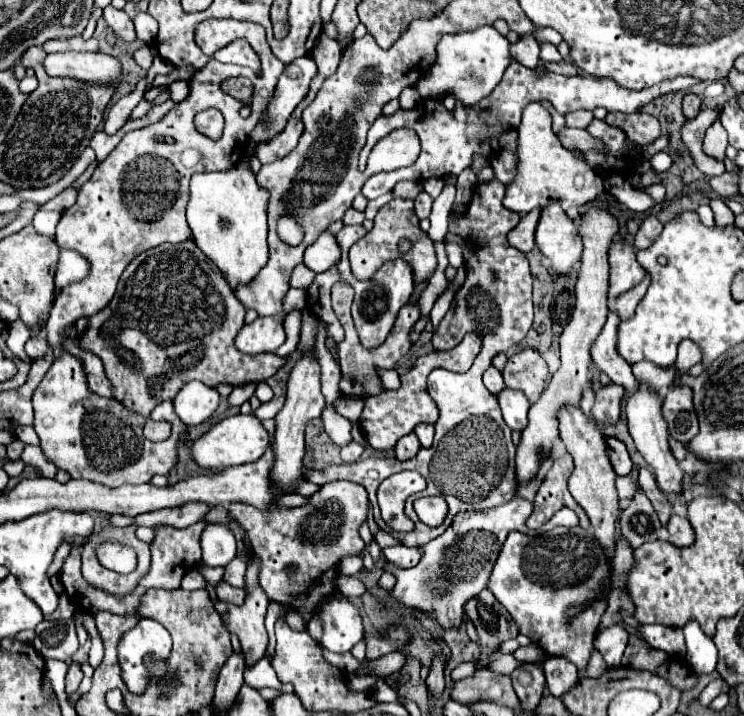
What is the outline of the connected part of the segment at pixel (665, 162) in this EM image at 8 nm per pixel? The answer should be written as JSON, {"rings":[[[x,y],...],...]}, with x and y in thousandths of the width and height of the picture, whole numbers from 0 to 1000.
{"rings":[[[895,209],[884,212],[882,218],[876,218],[876,221],[874,221],[874,226],[876,226],[876,235],[879,235],[882,240],[895,240],[895,237],[903,232],[903,221],[898,218],[898,212],[895,212]]]}

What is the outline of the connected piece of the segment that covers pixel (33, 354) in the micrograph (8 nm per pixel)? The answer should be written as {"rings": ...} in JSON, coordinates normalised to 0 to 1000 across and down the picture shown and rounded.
{"rings":[[[46,472],[46,475],[38,475],[35,478],[35,492],[43,503],[51,503],[51,500],[59,500],[62,492],[65,492],[65,478],[59,472]]]}

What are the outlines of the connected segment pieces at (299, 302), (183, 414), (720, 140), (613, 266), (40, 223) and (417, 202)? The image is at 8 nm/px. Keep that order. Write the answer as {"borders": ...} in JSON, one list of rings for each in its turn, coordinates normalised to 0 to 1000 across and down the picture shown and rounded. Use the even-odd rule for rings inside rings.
{"borders":[[[[390,402],[384,422],[382,422],[382,436],[390,436],[392,430],[409,430],[411,427],[411,408]]],[[[253,534],[234,556],[234,573],[253,595],[280,587],[296,564],[296,550],[272,534]]],[[[962,165],[962,170],[949,182],[949,190],[946,190],[946,215],[957,218],[957,221],[965,221],[968,226],[973,226],[976,221],[976,204],[978,204],[978,190],[976,190],[976,182],[968,170],[968,165]]],[[[828,335],[820,344],[820,402],[817,419],[828,419],[833,411],[849,405],[863,394],[868,377],[858,369],[855,352],[839,335]]],[[[48,296],[46,299],[46,307],[43,307],[43,316],[48,318],[51,327],[59,327],[59,330],[73,330],[73,321],[75,321],[75,313],[81,307],[81,296]]],[[[565,268],[559,277],[556,277],[556,296],[559,302],[567,307],[567,304],[575,304],[578,302],[578,293],[581,293],[581,277],[578,271],[573,268]]]]}

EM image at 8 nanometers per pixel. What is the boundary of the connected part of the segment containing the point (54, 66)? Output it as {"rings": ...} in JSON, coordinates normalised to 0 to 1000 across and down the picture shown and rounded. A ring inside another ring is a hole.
{"rings":[[[83,73],[83,75],[65,75],[59,84],[62,101],[67,106],[89,106],[102,109],[108,115],[142,120],[161,115],[164,92],[161,84],[137,73]]]}

